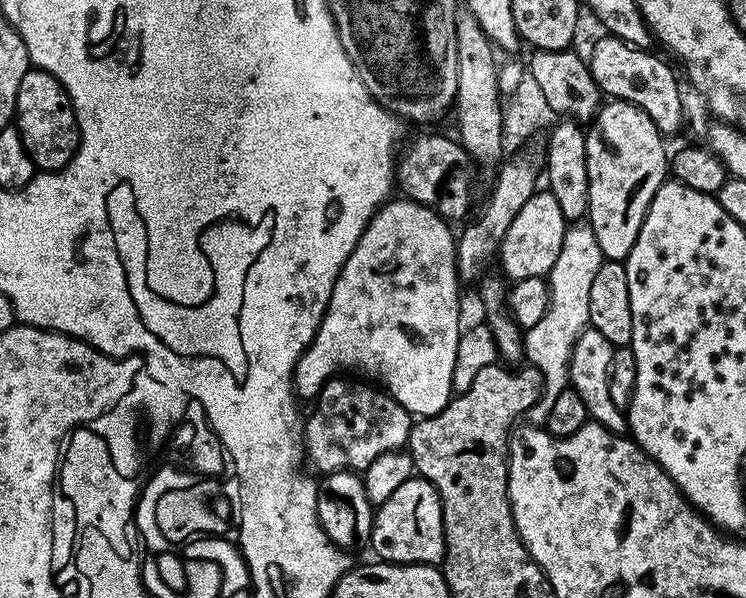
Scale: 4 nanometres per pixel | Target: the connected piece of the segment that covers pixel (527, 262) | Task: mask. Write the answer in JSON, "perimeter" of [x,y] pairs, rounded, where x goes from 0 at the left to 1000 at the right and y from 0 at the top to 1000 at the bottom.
{"perimeter":[[[721,318],[709,338],[700,344],[670,406],[668,438],[673,441],[677,455],[674,460],[685,470],[733,463],[752,423],[760,380],[761,370],[749,349],[747,333],[733,318]]]}

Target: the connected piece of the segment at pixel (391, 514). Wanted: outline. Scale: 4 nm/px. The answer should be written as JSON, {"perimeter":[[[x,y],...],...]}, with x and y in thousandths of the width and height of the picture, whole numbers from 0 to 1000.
{"perimeter":[[[554,799],[539,806],[517,839],[503,851],[496,916],[505,923],[508,935],[527,943],[588,945],[595,933],[595,855],[590,844],[587,819],[575,803]]]}

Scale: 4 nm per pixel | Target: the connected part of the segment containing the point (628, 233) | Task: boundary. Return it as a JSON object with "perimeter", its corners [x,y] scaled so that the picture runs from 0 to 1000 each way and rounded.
{"perimeter":[[[816,166],[806,172],[786,214],[786,284],[791,304],[787,373],[802,398],[811,435],[838,436],[855,385],[866,365],[866,351],[890,309],[898,288],[898,254],[890,249],[891,229],[855,176]]]}

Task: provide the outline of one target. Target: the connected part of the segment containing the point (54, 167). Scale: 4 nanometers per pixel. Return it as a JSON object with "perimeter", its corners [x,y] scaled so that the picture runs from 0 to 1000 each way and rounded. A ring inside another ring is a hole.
{"perimeter":[[[39,112],[24,137],[24,164],[19,189],[19,211],[25,217],[38,263],[54,288],[75,288],[87,281],[107,244],[107,211],[91,152],[66,120]]]}

